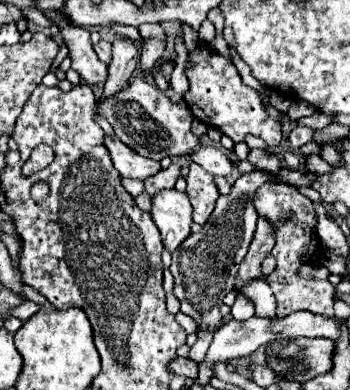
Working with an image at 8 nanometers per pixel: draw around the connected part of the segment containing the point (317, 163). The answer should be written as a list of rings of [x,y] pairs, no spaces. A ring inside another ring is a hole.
[[[318,155],[307,156],[305,159],[305,167],[308,171],[319,174],[326,174],[332,171],[332,166]]]

